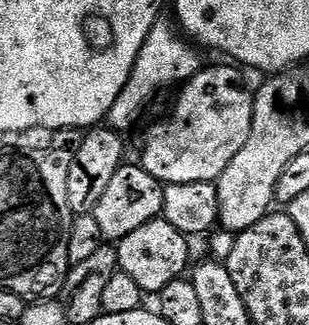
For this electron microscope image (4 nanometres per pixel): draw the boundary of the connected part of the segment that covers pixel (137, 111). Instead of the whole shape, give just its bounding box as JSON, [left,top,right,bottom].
[105,20,203,132]

